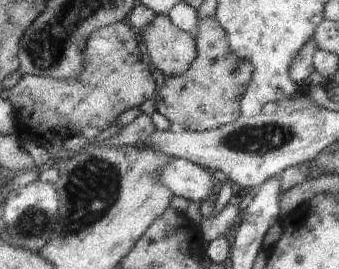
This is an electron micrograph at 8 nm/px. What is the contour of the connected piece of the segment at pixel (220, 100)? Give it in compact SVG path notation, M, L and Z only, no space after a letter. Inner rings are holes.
M216 17L199 19L195 41L197 42L197 60L183 76L164 77L165 83L155 96L155 115L162 123L178 129L207 131L227 125L242 117L240 100L253 81L255 67L248 60L238 59L229 52L228 35Z

